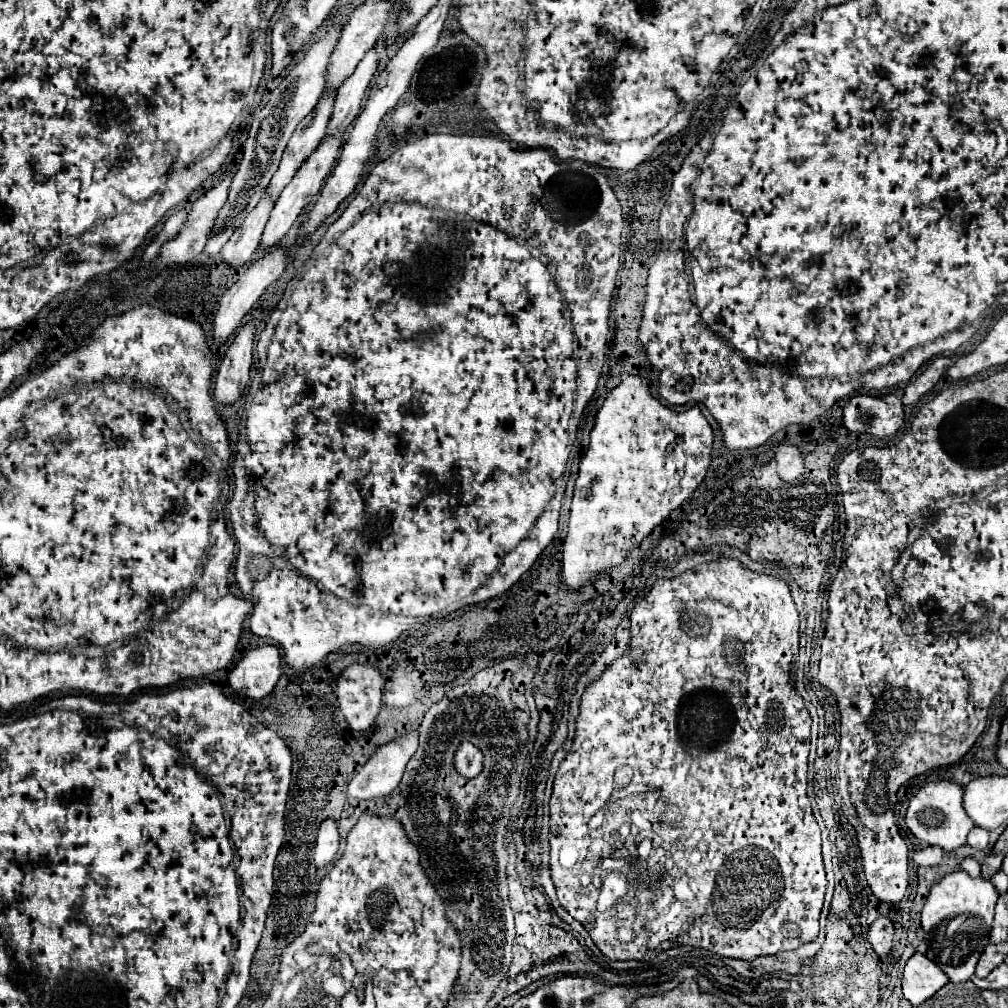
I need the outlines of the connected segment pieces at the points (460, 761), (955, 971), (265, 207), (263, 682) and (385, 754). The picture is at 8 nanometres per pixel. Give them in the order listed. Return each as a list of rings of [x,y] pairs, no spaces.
[[[472,743],[458,745],[458,751],[454,755],[454,765],[460,775],[476,777],[482,771],[482,763],[484,763],[484,757],[476,745],[472,745]]]
[[[954,871],[942,877],[932,889],[922,909],[924,941],[928,945],[926,955],[950,977],[954,983],[968,981],[974,975],[974,967],[990,943],[990,929],[994,919],[994,907],[998,889],[992,881],[982,877],[970,877],[966,871]]]
[[[264,191],[260,203],[248,213],[242,227],[238,227],[234,231],[234,235],[228,239],[228,243],[222,247],[222,251],[220,251],[222,263],[230,265],[232,269],[238,269],[238,267],[252,261],[252,255],[254,255],[256,245],[262,237],[262,231],[264,231],[268,217],[270,217],[272,207],[274,207],[274,203],[270,201],[268,193]]]
[[[260,645],[248,651],[230,671],[230,687],[250,699],[262,699],[272,693],[280,679],[280,653],[274,645]]]
[[[418,729],[378,747],[378,751],[370,757],[370,761],[350,781],[348,795],[356,799],[374,799],[392,793],[398,787],[406,763],[412,759],[416,749],[418,749]]]

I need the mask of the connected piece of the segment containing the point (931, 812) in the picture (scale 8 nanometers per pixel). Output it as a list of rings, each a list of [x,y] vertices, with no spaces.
[[[932,781],[924,785],[912,799],[906,811],[906,827],[928,845],[938,845],[944,851],[954,851],[966,845],[966,837],[974,825],[974,821],[962,809],[964,789],[952,781]]]

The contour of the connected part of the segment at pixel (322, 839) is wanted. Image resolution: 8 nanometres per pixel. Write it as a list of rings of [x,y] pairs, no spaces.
[[[324,819],[318,829],[318,841],[314,851],[314,863],[318,869],[330,865],[338,851],[338,823],[334,819]]]

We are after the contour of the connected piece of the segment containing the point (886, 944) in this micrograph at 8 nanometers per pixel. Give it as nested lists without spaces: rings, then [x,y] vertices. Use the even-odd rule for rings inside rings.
[[[878,917],[868,931],[868,941],[872,943],[872,949],[878,953],[878,957],[888,955],[892,949],[892,939],[894,939],[894,925],[888,917]]]

